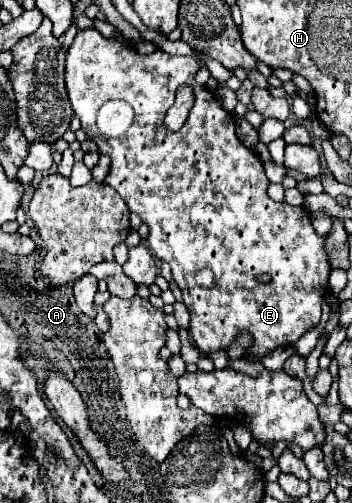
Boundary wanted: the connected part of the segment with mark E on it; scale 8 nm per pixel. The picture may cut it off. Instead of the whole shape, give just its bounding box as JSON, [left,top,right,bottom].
[65,29,331,361]

